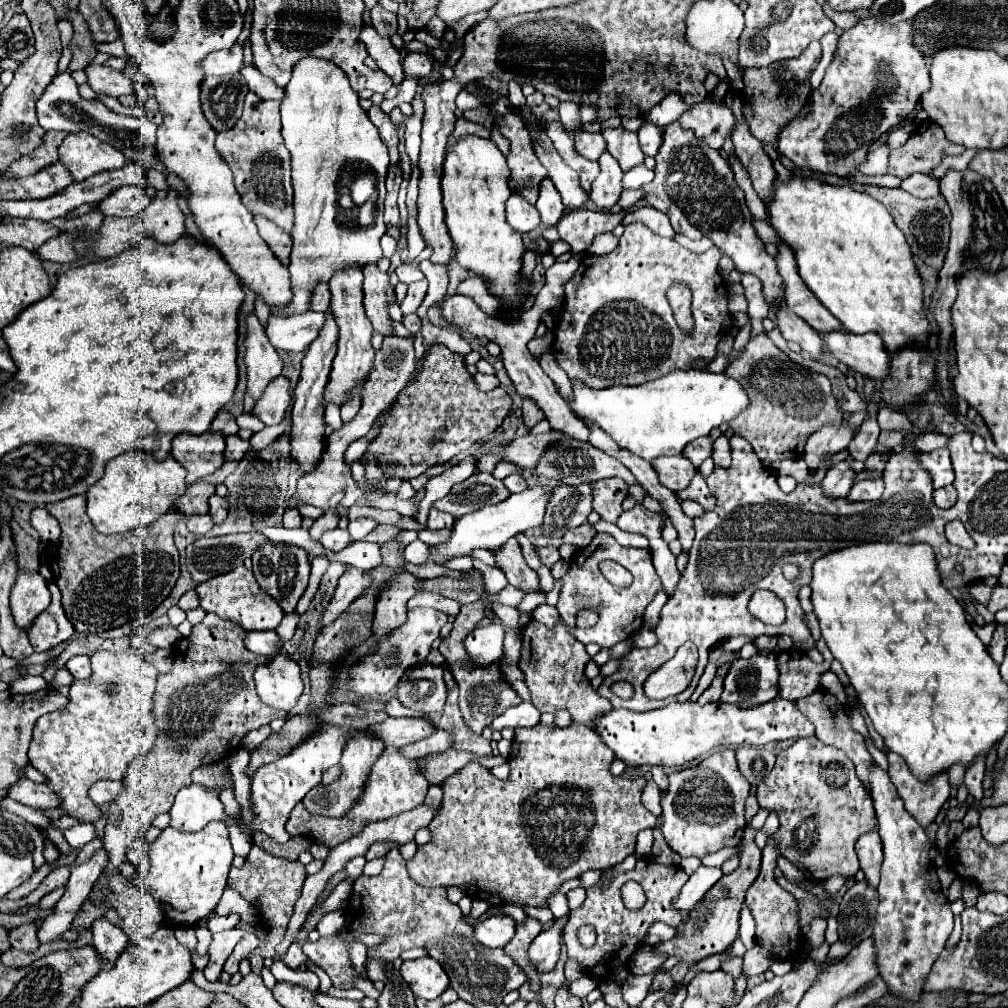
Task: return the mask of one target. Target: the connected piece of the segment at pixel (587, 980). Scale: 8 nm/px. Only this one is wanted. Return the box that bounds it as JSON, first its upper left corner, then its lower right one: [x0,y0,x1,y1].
[570,975,596,999]

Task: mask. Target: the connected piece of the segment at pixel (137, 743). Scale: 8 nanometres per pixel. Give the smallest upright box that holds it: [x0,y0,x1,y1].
[28,651,156,821]

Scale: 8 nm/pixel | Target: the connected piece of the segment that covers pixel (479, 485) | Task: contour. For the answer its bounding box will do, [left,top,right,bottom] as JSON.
[434,473,510,519]

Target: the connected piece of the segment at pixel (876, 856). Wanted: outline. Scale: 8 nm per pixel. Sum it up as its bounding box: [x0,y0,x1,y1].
[856,829,882,887]

